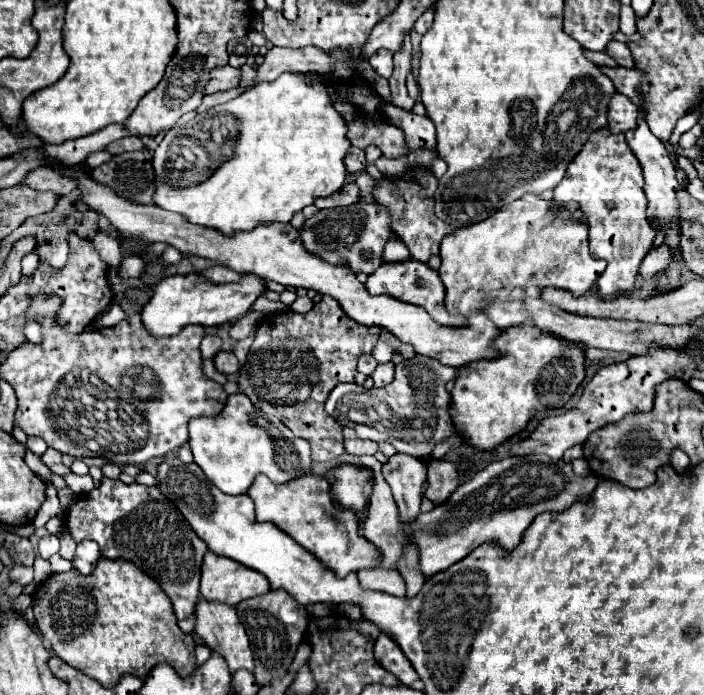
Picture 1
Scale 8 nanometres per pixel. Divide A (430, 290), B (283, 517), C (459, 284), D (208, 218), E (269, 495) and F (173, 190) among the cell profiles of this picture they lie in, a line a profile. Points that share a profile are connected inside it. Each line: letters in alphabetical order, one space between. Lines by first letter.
A
B E
C
D F

